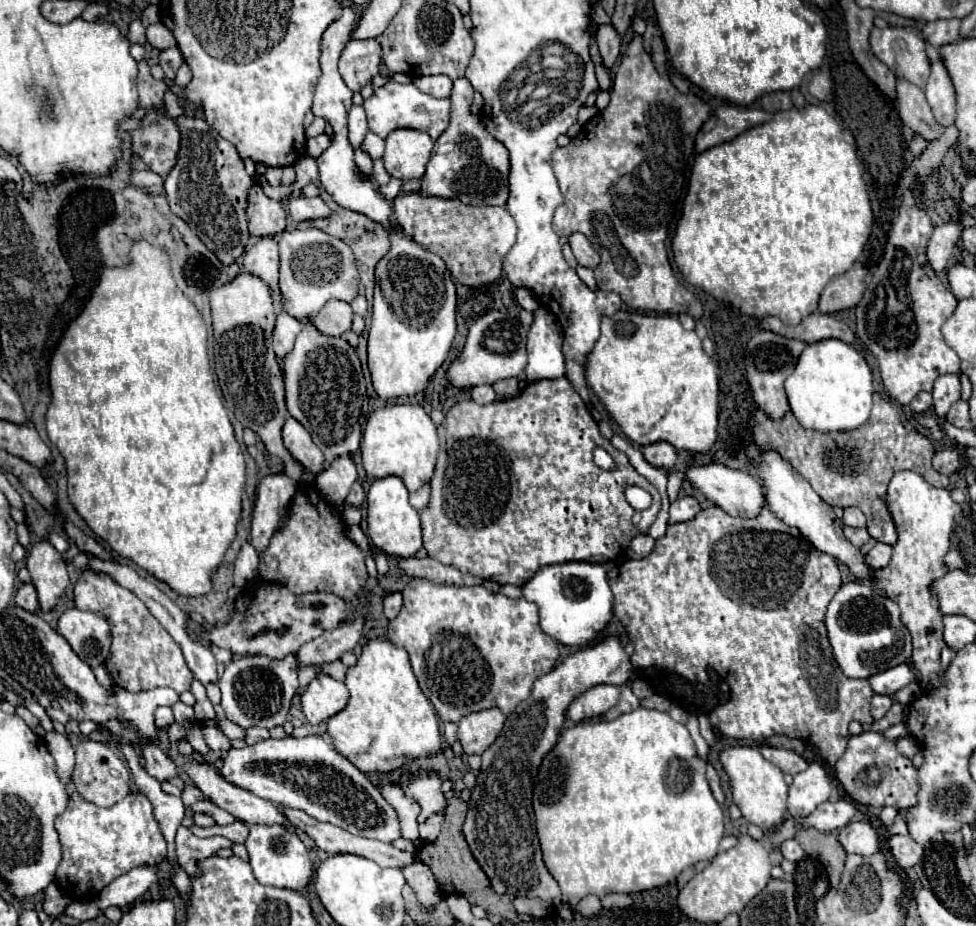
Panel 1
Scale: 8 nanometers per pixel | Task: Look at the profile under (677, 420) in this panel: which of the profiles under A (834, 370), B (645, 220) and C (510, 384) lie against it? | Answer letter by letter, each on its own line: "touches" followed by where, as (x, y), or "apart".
A: apart
B: touches (654, 312)
C: apart

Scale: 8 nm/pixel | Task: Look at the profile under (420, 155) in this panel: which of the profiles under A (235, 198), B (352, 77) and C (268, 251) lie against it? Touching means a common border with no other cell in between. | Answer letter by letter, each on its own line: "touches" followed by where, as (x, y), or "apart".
A: apart
B: apart
C: apart

